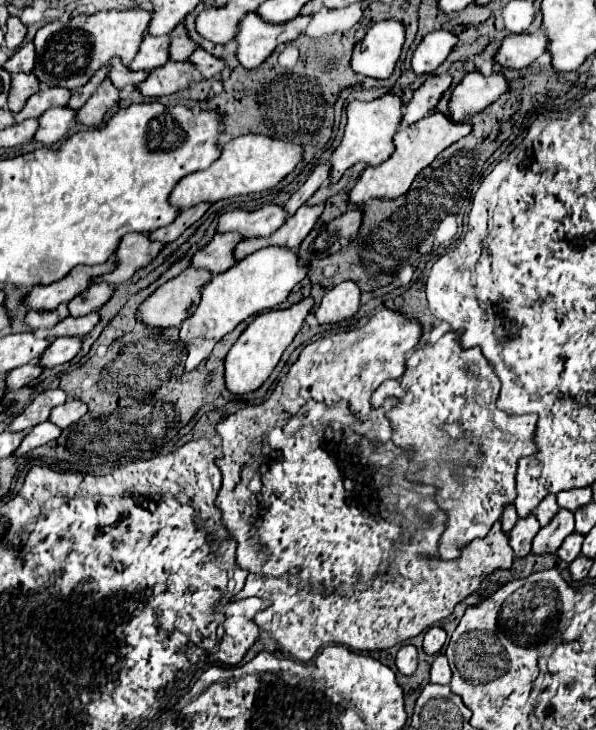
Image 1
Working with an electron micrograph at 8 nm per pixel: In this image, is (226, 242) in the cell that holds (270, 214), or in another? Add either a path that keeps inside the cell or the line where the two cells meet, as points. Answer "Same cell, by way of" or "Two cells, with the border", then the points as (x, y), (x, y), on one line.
Two cells, with the border (218, 233), (237, 232), (242, 235), (243, 239)

